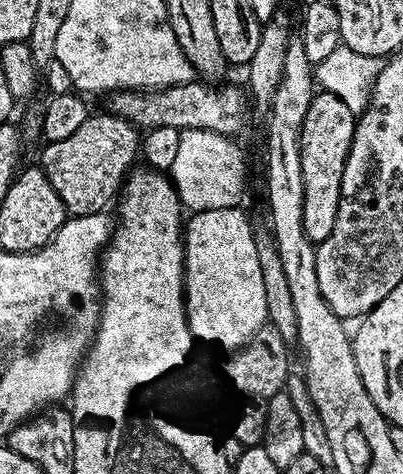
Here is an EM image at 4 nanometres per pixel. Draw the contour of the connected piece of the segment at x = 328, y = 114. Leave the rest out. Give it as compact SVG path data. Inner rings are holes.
M319 90L312 96L311 105L301 122L299 149L303 179L303 226L305 234L316 246L333 234L333 222L337 222L341 174L353 142L356 119L356 113L351 112L341 98Z

